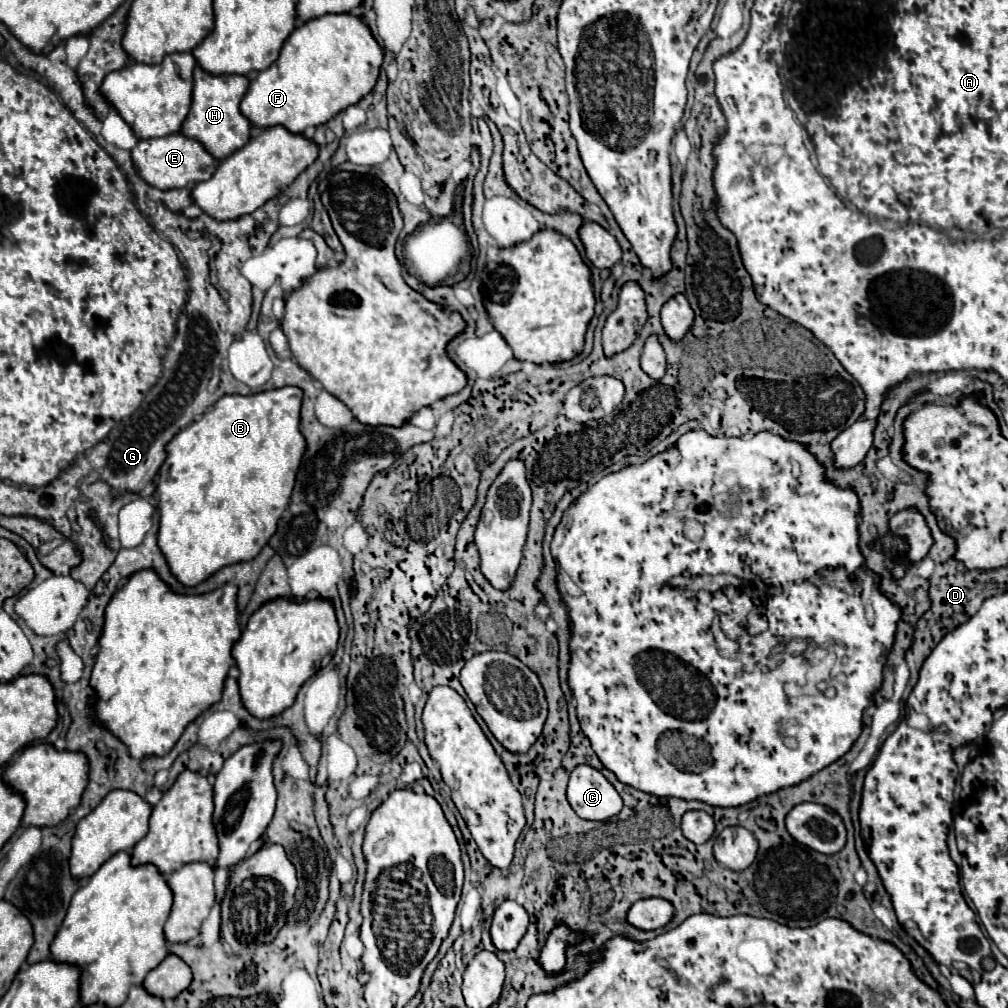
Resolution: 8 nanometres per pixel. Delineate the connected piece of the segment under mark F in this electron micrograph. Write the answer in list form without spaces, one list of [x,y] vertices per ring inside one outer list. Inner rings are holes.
[[[348,13],[322,15],[296,27],[290,33],[290,37],[280,49],[278,59],[268,69],[258,71],[256,77],[250,81],[248,91],[240,103],[240,111],[252,123],[252,127],[268,129],[274,125],[282,125],[290,133],[302,133],[306,127],[320,127],[328,123],[334,115],[338,115],[350,105],[356,105],[364,95],[368,95],[372,91],[372,85],[376,85],[380,65],[382,49],[360,17],[352,17]]]

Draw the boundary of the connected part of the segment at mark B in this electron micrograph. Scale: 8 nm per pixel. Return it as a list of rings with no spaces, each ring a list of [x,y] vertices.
[[[282,387],[282,389],[272,389],[256,395],[224,395],[220,401],[214,403],[210,411],[206,411],[198,421],[186,425],[180,429],[168,443],[166,443],[166,459],[158,469],[158,483],[156,483],[156,499],[158,499],[158,513],[160,513],[160,529],[158,529],[158,545],[160,551],[164,553],[164,559],[168,561],[168,567],[172,575],[186,587],[194,587],[220,571],[222,567],[240,563],[240,561],[252,561],[260,549],[268,543],[268,539],[276,531],[276,523],[282,515],[282,511],[288,507],[290,495],[292,495],[292,485],[296,479],[296,469],[300,465],[300,459],[306,449],[306,441],[298,429],[300,425],[300,405],[302,405],[302,389],[298,387]]]

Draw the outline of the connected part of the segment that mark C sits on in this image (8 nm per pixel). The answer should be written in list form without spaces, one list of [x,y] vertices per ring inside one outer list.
[[[578,765],[570,773],[566,797],[576,815],[590,821],[606,821],[622,809],[618,791],[590,765]]]

